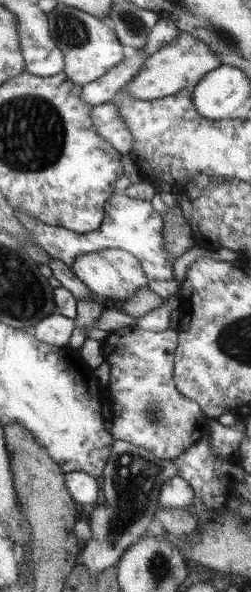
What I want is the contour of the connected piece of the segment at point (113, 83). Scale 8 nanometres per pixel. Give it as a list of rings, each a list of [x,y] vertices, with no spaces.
[[[137,50],[135,55],[127,57],[117,68],[111,69],[99,80],[81,86],[81,99],[87,105],[93,106],[111,103],[118,96],[118,92],[137,76],[146,59],[144,50]]]

